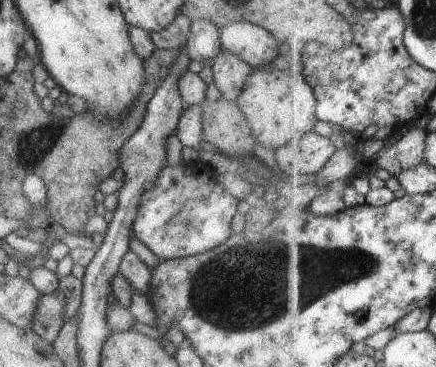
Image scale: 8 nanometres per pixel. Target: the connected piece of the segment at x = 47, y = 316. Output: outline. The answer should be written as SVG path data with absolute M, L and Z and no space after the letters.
M61 290L48 295L40 294L31 330L45 342L52 344L63 326L63 312L65 312L65 296Z

